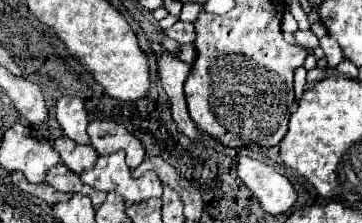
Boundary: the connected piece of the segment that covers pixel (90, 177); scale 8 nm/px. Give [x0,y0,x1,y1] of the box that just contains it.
[81,151,163,203]

